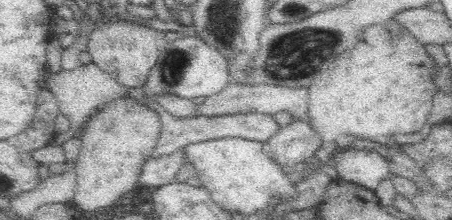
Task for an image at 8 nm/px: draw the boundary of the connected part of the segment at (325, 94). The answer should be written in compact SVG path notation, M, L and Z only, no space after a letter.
M383 25L365 28L358 36L359 42L353 50L343 52L335 58L337 64L319 74L319 78L307 87L307 117L309 126L321 137L324 145L335 145L341 134L355 138L374 140L380 136L411 134L427 124L436 93L432 82L433 68L436 63L427 55L423 45L409 32L401 36L391 36L391 31Z

